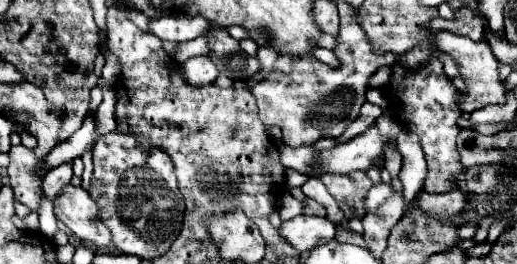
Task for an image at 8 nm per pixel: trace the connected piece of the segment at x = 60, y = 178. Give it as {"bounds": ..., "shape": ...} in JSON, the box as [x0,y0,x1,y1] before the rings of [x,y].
{"bounds":[43,163,73,201],"shape":[[[65,163],[65,165],[59,165],[59,167],[49,169],[47,175],[43,177],[43,195],[45,195],[49,201],[55,201],[57,195],[61,195],[63,187],[69,185],[71,177],[73,177],[71,163]]]}

